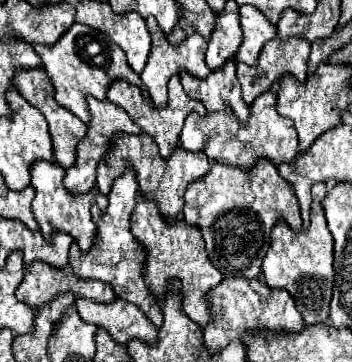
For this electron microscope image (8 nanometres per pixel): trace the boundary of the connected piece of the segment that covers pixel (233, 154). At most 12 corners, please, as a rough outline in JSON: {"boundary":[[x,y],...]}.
{"boundary":[[270,89],[246,123],[230,109],[192,111],[180,145],[250,169],[294,163],[298,135]]}

